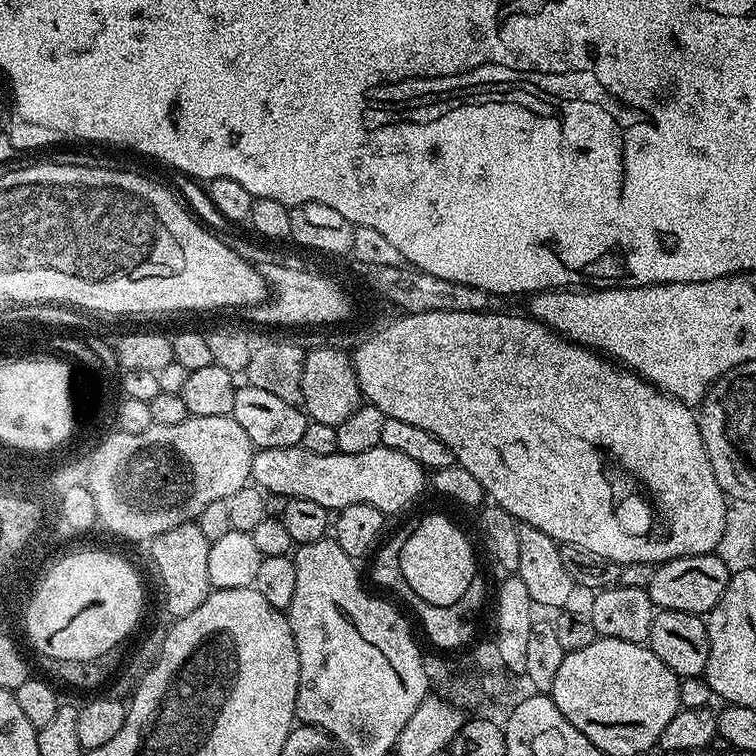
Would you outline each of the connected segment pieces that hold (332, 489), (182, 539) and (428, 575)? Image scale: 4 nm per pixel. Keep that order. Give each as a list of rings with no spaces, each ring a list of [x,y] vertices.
[[[299,446],[262,448],[253,455],[250,480],[267,493],[306,498],[330,510],[365,504],[374,506],[374,510],[392,514],[402,511],[403,508],[411,509],[412,499],[423,494],[424,484],[426,488],[426,469],[407,454],[383,446],[365,450],[360,454],[338,451],[329,456],[310,454],[310,450]]]
[[[199,523],[183,524],[166,534],[154,537],[150,542],[152,560],[156,563],[156,572],[164,583],[164,596],[168,599],[168,612],[172,618],[194,614],[202,602],[214,590],[208,572],[210,546],[212,541],[202,534]]]
[[[431,514],[404,549],[405,576],[408,576],[412,587],[421,596],[445,604],[460,596],[464,588],[467,588],[472,574],[472,559],[475,557],[471,542],[464,537],[463,530],[450,517]]]

